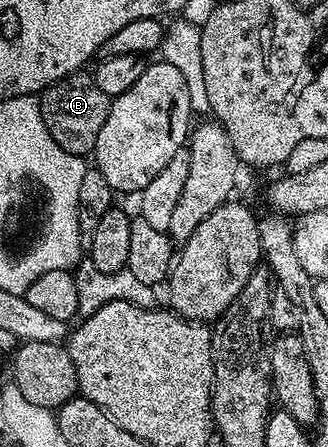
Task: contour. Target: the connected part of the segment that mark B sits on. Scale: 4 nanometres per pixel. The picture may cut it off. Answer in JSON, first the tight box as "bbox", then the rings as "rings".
{"bbox":[39,73,111,155],"rings":[[[92,73],[69,74],[42,90],[39,97],[43,124],[47,124],[47,132],[51,132],[55,144],[72,154],[92,155],[111,101],[106,94],[99,92],[99,84],[95,84]]]}

